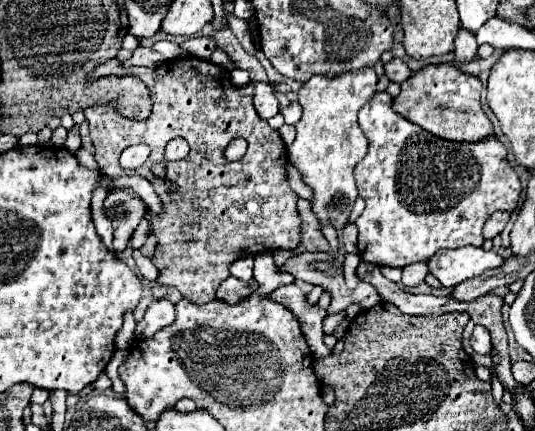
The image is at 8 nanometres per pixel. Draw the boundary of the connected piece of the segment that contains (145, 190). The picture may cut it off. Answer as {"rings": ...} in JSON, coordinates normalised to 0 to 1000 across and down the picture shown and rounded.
{"rings":[[[245,408],[245,413],[209,413],[207,418],[215,439],[243,439],[254,450],[260,450],[271,469],[282,469],[282,501],[301,497],[305,469],[297,464],[297,455],[290,450],[286,432],[271,413]]]}

